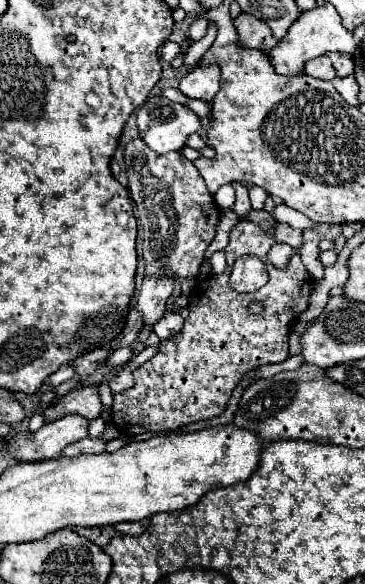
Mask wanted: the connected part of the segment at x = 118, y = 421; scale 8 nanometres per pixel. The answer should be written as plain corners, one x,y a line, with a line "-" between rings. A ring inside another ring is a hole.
245,220
231,230
229,244
225,248
227,268
223,274
211,274
193,286
187,304
189,316
181,336
163,340
159,352
133,370
135,384
129,390
113,394
113,424
121,434
137,436
145,432
175,430
191,422
219,416
225,410
233,388
239,384
241,374
263,364
287,360
289,326
297,320
299,312
307,308
313,278
305,270
299,252
291,256
287,270
273,268
267,260
267,250
277,242
285,242
293,246
293,250
299,250
303,246
301,230
277,224
275,236
271,238
257,224
-
243,254
261,258
269,272
269,282
249,294
235,292
227,282
233,262
-
249,302
261,302
265,312
251,316
247,312

